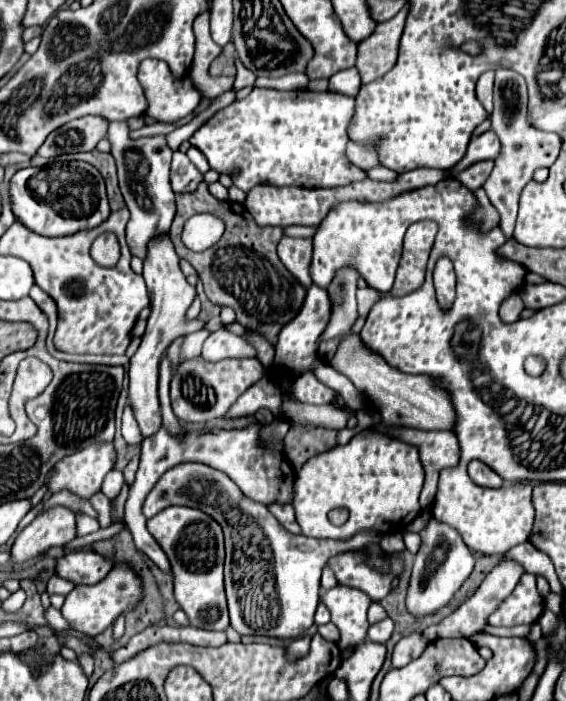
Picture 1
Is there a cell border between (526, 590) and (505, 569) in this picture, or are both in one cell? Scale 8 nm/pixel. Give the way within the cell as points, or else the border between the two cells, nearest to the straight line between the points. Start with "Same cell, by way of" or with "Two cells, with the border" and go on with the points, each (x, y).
Two cells, with the border (488, 624), (487, 617), (498, 608), (498, 604), (502, 600), (505, 600), (514, 591), (520, 578), (526, 573)

